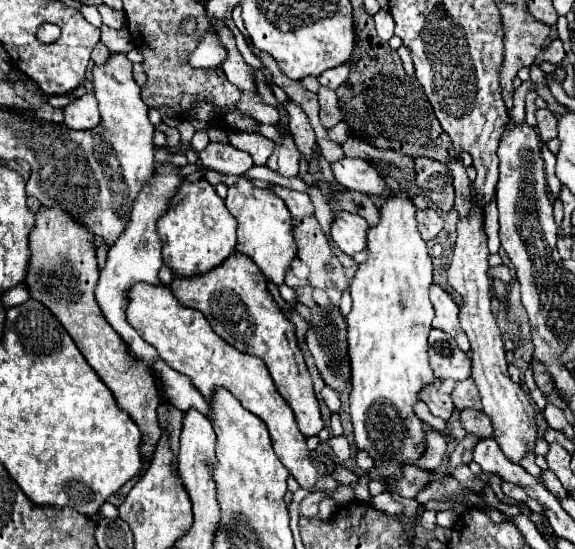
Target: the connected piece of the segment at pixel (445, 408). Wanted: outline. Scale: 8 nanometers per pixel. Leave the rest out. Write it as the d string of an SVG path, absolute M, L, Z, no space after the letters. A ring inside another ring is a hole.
M435 380L431 386L427 386L427 390L423 390L423 402L429 406L433 416L449 420L449 416L453 412L453 402L451 402L449 394L443 394L439 390L439 380Z

